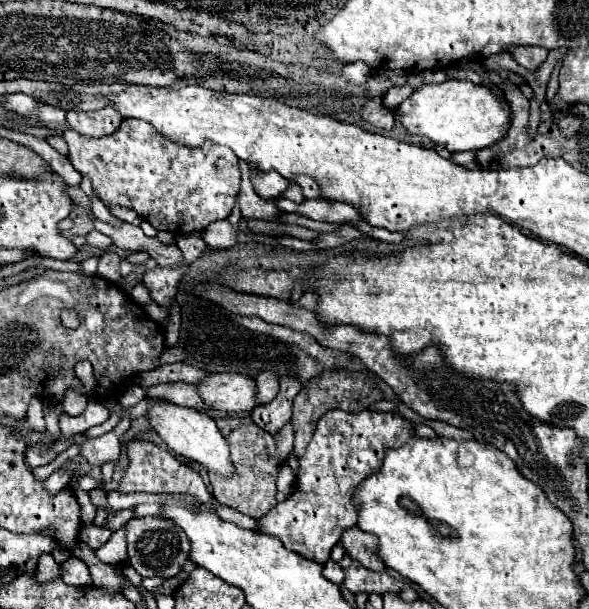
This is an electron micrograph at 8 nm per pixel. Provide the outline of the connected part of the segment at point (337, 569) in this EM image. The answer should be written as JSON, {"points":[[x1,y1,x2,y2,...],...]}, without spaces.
{"points":[[331,559,328,560,328,565,324,566,323,574,328,580,335,584,342,585,344,573,339,563,336,563]]}

